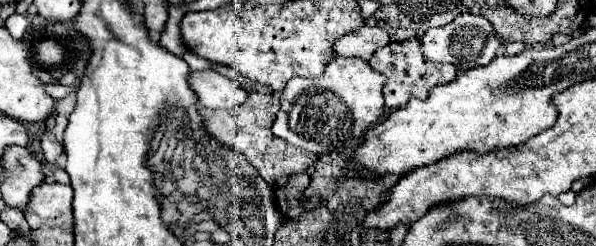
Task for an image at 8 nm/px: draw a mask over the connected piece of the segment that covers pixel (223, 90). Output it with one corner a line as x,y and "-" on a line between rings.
203,70
203,72
193,72
189,76
189,86
197,92
199,104
205,108
237,108
247,100
247,92
237,86
231,78
215,72
215,70

